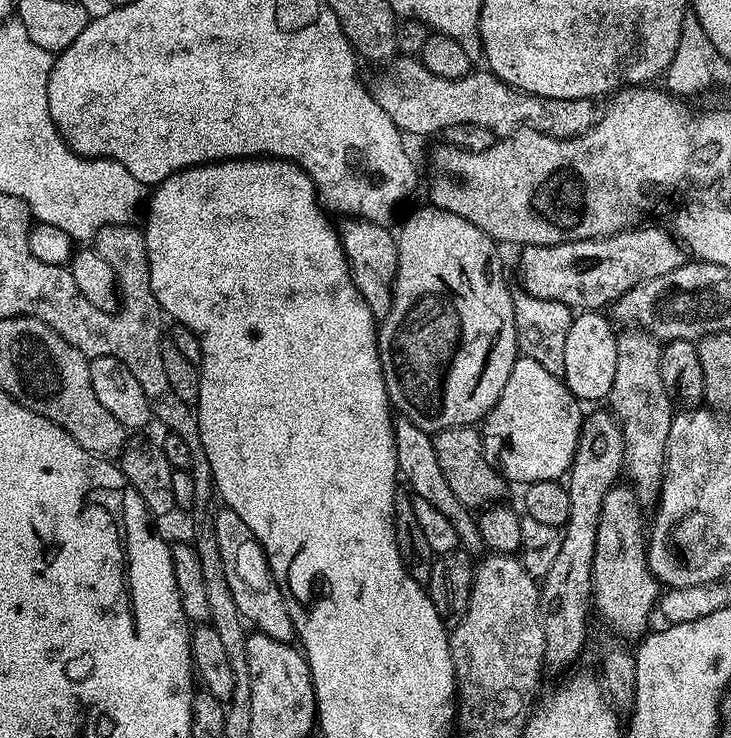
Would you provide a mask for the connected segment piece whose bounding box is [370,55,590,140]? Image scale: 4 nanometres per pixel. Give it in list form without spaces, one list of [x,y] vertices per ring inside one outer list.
[[[415,55],[404,56],[385,63],[384,68],[376,77],[370,80],[370,91],[374,102],[390,114],[394,126],[398,126],[401,133],[412,136],[432,136],[443,133],[444,129],[459,124],[477,124],[486,126],[486,130],[496,133],[503,138],[521,128],[529,128],[535,132],[541,132],[544,136],[553,136],[559,140],[565,140],[568,136],[584,131],[589,127],[588,100],[567,100],[566,98],[546,98],[536,96],[532,92],[522,92],[519,88],[511,88],[506,82],[502,82],[497,76],[493,76],[487,70],[473,70],[462,78],[438,78],[438,74],[430,74],[426,66]]]

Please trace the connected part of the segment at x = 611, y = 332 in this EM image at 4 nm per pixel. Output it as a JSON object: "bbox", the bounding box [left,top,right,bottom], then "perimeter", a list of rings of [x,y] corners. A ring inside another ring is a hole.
{"bbox":[562,310,618,401],"perimeter":[[[584,310],[573,315],[570,334],[566,334],[566,366],[562,377],[564,385],[576,395],[577,400],[607,401],[610,390],[614,386],[614,366],[618,366],[618,346],[616,345],[617,329],[612,329],[613,321],[604,317],[600,310]]]}

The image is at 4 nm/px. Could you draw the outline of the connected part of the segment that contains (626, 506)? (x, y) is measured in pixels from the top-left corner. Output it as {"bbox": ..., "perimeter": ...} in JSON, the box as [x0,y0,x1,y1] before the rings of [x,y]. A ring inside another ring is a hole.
{"bbox":[592,486,662,641],"perimeter":[[[617,486],[610,490],[610,494],[606,494],[606,499],[602,501],[602,518],[598,522],[598,538],[594,542],[594,562],[592,563],[592,602],[594,605],[594,612],[601,616],[602,619],[608,623],[608,628],[616,636],[621,636],[624,640],[639,641],[641,637],[649,631],[648,619],[651,618],[652,612],[654,616],[654,609],[657,607],[658,601],[662,595],[662,585],[648,569],[648,545],[646,543],[646,520],[644,524],[644,516],[642,513],[642,505],[636,497],[635,491],[628,486]]]}

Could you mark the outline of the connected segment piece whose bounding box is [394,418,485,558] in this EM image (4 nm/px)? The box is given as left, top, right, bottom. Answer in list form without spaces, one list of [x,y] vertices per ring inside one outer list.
[[[403,418],[397,419],[394,424],[394,454],[396,467],[403,483],[405,480],[412,487],[411,495],[417,500],[430,502],[434,510],[446,514],[446,518],[450,518],[450,526],[454,526],[454,534],[458,534],[460,548],[473,558],[479,557],[485,551],[485,546],[482,542],[482,534],[478,534],[478,519],[473,509],[458,502],[454,490],[450,490],[446,477],[442,475],[442,466],[438,466],[438,454],[434,454],[433,437],[418,426],[414,426],[414,422]]]

